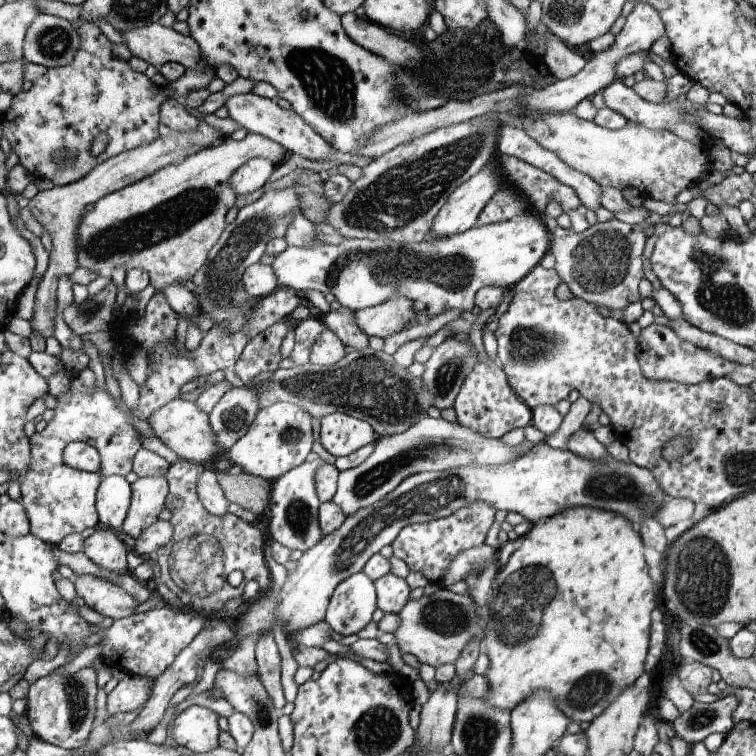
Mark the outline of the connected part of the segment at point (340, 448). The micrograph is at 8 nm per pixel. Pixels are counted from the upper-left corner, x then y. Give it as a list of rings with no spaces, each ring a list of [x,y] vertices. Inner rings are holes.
[[[343,412],[321,418],[321,444],[334,456],[348,456],[378,440],[371,423]]]

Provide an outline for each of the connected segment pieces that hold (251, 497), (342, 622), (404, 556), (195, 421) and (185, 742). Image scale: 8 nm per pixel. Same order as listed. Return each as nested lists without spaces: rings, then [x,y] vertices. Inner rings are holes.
[[[225,473],[218,480],[230,503],[249,510],[258,519],[268,510],[272,485],[268,479],[246,473]]]
[[[362,570],[350,575],[336,586],[325,612],[325,620],[338,634],[350,636],[350,634],[360,632],[372,620],[372,614],[377,607],[378,589],[375,586],[375,581],[368,578],[368,575]]]
[[[476,500],[476,502],[468,504],[468,508],[464,506],[464,512],[460,512],[460,510],[458,510],[457,512],[454,512],[454,514],[450,514],[450,516],[443,516],[442,518],[438,518],[436,520],[430,520],[430,522],[420,522],[404,526],[404,528],[402,528],[402,530],[400,530],[398,533],[398,536],[396,536],[396,538],[392,541],[391,546],[393,548],[393,555],[397,558],[400,558],[400,560],[404,560],[410,571],[412,570],[414,572],[420,572],[425,578],[429,580],[429,582],[435,582],[437,584],[441,583],[442,578],[445,576],[445,574],[448,574],[448,570],[451,569],[452,562],[456,560],[456,556],[458,556],[460,553],[463,553],[466,549],[478,548],[478,544],[482,544],[482,542],[484,542],[484,538],[486,538],[486,534],[488,534],[490,526],[494,524],[494,510],[496,510],[496,508],[492,508],[492,504],[488,504],[488,502],[484,502],[484,500]],[[470,506],[474,508],[474,536],[472,536],[472,516],[468,514],[468,508],[470,508]]]
[[[175,398],[174,401],[170,401],[167,405],[156,410],[156,413],[148,418],[148,424],[152,426],[154,434],[175,452],[180,460],[190,461],[201,466],[208,460],[212,460],[212,456],[221,454],[220,448],[216,444],[215,430],[212,430],[208,418],[209,414],[204,414],[204,411],[200,410],[195,402]]]
[[[191,705],[176,716],[172,738],[195,753],[212,752],[218,748],[218,714],[201,705]]]

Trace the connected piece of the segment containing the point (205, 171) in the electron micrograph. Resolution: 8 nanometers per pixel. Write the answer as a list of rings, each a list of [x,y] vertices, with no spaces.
[[[248,133],[242,140],[233,140],[230,136],[222,138],[218,146],[209,146],[192,154],[180,162],[160,168],[160,170],[100,198],[94,208],[85,211],[80,236],[76,240],[76,267],[81,266],[101,276],[110,277],[116,266],[142,268],[149,272],[149,284],[157,291],[164,290],[170,284],[185,286],[206,264],[211,248],[219,241],[226,226],[226,212],[236,202],[236,191],[232,190],[231,178],[236,170],[250,158],[268,158],[279,166],[287,149],[278,142],[260,133]]]

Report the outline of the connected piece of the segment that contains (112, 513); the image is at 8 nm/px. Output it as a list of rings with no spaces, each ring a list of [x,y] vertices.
[[[123,475],[104,478],[99,486],[98,503],[100,526],[120,530],[131,508],[132,486]]]

